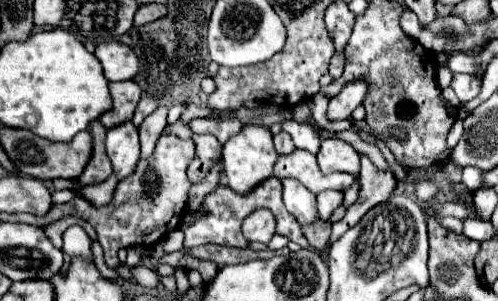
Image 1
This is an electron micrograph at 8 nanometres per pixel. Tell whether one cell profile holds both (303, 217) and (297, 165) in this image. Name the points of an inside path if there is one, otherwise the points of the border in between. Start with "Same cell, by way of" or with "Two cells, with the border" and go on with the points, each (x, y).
Two cells, with the border (280, 179), (297, 179), (307, 190), (316, 195)

